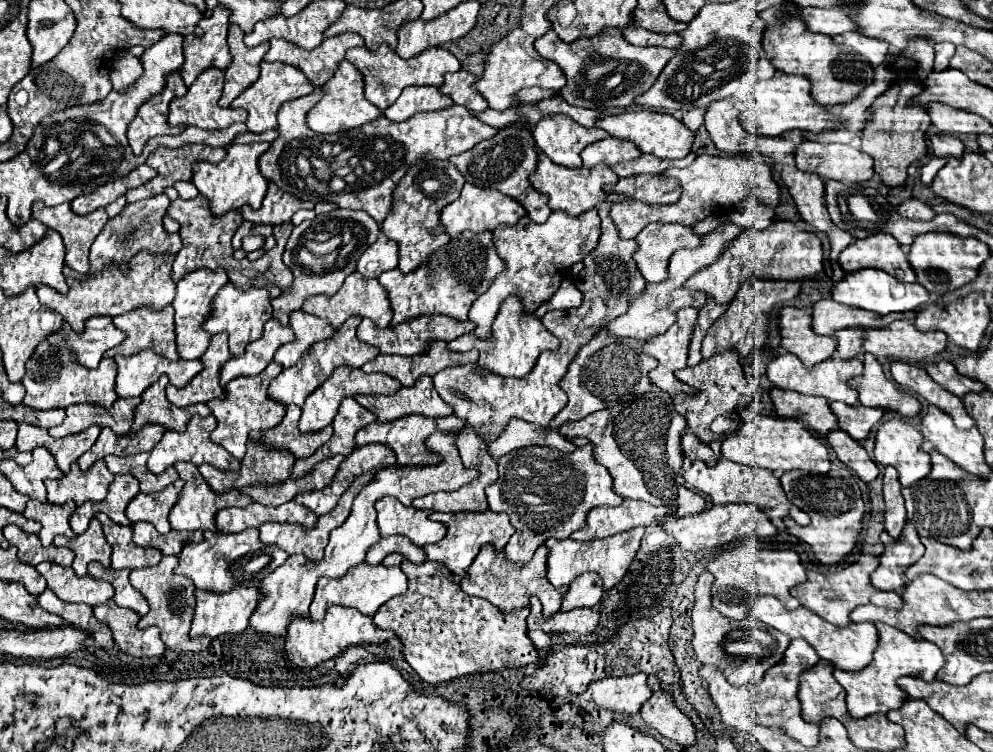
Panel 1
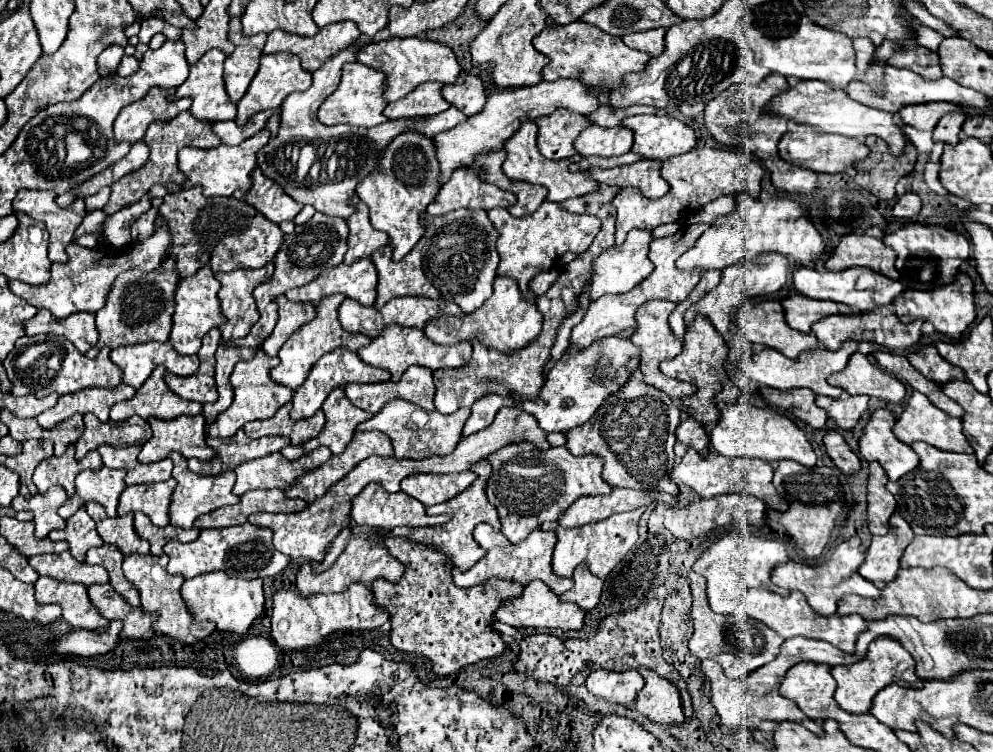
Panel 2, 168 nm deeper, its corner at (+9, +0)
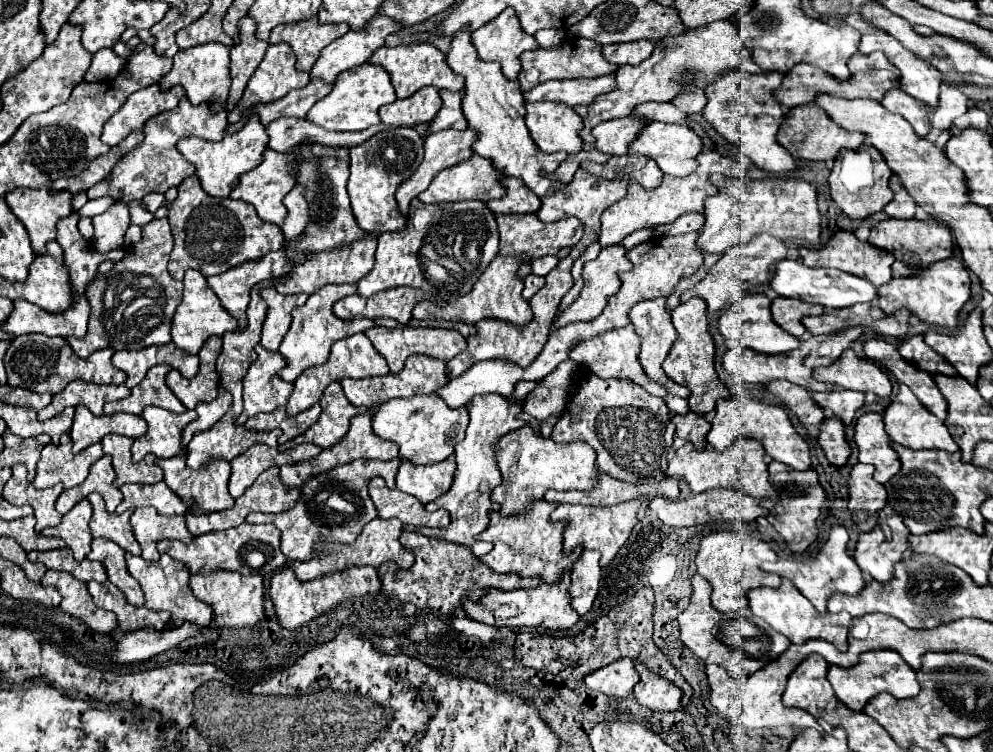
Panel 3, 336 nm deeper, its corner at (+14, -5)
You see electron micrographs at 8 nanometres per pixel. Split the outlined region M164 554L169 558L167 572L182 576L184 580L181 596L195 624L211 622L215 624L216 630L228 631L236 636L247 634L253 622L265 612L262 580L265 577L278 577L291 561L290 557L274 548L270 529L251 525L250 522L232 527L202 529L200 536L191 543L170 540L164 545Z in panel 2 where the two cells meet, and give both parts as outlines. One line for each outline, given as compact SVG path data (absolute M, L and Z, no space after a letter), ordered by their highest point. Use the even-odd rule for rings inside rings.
M250 522L232 527L202 529L200 536L191 543L170 540L164 545L164 554L169 558L167 572L182 576L183 580L211 572L223 572L227 577L249 580L278 577L291 561L290 557L274 548L270 529L251 525Z
M211 572L184 580L181 596L195 624L211 622L218 631L244 636L253 622L265 612L262 580L227 577L223 572Z

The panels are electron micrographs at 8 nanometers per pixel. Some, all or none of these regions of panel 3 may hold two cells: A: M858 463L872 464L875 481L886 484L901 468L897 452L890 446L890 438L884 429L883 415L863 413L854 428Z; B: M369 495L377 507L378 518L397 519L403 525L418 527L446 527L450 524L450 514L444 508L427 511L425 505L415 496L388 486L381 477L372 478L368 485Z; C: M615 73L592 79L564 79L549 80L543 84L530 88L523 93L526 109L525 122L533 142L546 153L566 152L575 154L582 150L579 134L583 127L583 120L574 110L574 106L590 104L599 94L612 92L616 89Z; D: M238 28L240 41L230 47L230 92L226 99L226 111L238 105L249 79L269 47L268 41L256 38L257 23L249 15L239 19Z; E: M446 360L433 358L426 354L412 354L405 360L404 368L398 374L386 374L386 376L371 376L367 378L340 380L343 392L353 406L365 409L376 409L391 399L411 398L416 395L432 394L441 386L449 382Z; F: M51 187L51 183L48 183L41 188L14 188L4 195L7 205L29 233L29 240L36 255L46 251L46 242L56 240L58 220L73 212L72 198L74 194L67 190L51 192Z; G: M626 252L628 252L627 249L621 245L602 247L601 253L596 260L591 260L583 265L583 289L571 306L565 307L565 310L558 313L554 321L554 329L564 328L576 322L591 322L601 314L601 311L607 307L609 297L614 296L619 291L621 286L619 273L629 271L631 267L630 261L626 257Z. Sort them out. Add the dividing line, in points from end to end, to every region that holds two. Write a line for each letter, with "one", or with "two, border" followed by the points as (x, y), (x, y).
A: one
B: one
C: two, border (526, 102), (552, 100), (560, 101), (573, 107)
D: one
E: one
F: one
G: one

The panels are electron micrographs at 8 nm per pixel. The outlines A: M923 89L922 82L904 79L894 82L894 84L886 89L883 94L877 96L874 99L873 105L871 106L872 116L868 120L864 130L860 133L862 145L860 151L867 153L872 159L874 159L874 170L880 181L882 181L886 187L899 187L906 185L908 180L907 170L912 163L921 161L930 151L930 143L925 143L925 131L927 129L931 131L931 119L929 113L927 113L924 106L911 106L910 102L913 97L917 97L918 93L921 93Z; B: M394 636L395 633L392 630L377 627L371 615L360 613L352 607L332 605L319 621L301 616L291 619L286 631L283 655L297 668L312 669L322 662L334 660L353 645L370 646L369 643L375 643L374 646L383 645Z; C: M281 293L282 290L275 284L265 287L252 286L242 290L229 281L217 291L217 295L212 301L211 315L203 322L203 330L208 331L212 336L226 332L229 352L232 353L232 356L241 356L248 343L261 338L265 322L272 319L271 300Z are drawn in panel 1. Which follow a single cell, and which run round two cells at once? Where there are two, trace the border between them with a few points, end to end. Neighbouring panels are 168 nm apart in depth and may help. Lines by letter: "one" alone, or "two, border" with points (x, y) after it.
A: one
B: one
C: one

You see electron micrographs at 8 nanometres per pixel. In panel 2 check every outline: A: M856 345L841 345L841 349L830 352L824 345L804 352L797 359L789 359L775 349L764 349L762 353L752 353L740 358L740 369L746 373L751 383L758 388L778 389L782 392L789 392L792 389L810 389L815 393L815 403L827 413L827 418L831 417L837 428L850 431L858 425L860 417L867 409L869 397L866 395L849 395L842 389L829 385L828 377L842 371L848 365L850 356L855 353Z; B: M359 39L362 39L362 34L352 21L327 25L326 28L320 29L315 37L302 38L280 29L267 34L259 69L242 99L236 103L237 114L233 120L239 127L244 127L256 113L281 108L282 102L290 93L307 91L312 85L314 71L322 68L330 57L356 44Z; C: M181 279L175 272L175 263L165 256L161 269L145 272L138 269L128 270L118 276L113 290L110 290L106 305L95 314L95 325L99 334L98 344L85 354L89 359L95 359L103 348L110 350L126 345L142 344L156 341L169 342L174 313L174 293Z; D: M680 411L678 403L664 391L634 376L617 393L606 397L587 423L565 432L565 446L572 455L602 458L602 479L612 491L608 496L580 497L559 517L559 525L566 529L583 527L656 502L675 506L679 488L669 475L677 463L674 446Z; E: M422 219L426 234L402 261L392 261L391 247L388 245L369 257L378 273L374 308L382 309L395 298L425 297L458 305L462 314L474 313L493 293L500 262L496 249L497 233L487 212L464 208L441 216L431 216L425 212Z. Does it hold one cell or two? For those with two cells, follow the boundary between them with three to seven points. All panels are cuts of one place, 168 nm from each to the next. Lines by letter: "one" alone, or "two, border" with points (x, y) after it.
A: two, border (843, 392), (836, 397), (822, 394), (816, 396)
B: two, border (263, 54), (280, 51), (290, 52), (298, 58), (300, 65), (311, 74)
C: one
D: two, border (612, 488), (652, 489), (665, 491), (676, 496)
E: one

